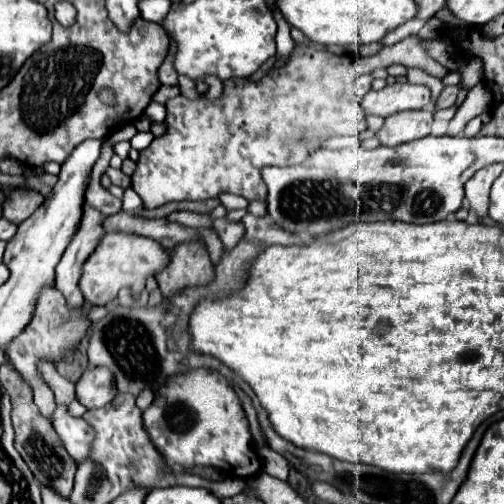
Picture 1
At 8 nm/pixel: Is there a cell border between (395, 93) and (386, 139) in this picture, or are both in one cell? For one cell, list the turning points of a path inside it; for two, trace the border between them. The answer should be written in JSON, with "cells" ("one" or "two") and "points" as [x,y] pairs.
{"cells":"two","points":[[384,119],[387,116],[391,116],[391,114],[396,114],[397,112],[431,108]]}

